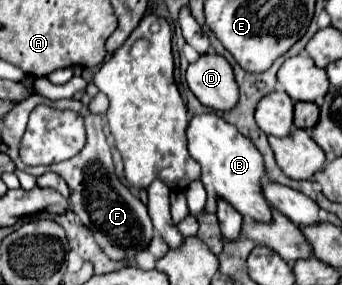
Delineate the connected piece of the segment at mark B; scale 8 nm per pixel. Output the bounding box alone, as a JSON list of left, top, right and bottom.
[186,113,270,221]

